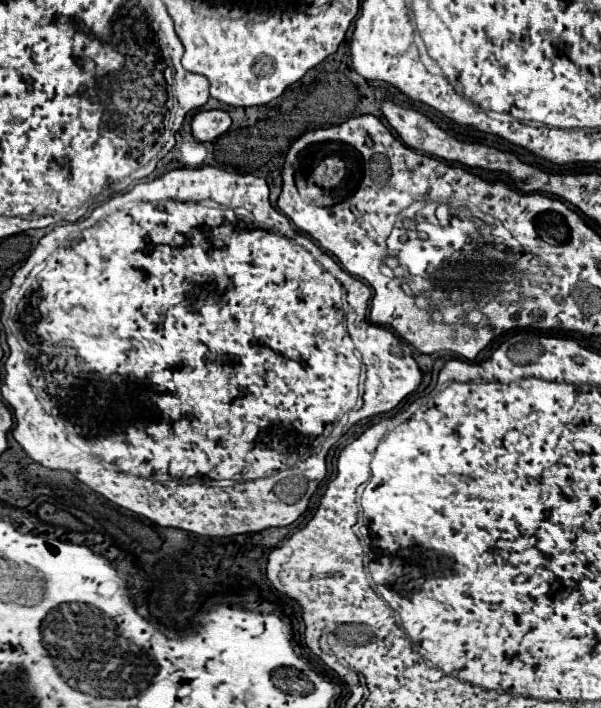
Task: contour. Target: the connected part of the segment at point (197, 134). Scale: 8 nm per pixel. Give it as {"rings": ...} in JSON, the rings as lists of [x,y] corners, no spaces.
{"rings":[[[199,111],[191,121],[191,135],[195,141],[205,143],[223,135],[231,125],[227,111]]]}

